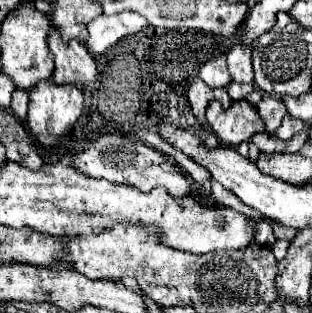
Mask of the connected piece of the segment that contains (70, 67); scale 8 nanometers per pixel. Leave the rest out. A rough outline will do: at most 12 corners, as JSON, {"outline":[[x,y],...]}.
{"outline":[[60,31],[48,37],[56,57],[52,79],[82,87],[98,77],[84,43],[64,43]]}

